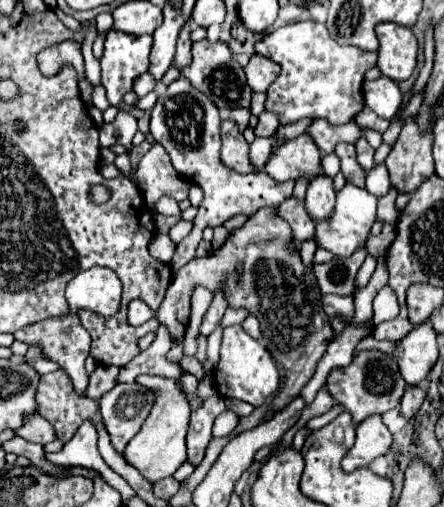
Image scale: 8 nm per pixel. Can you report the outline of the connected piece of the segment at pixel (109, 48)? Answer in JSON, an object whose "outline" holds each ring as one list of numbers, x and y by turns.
{"outline":[[109,32,101,62,101,84,107,90,111,106,119,106,123,94,131,90,133,80,147,72,151,52,151,35,133,36,125,32]]}

